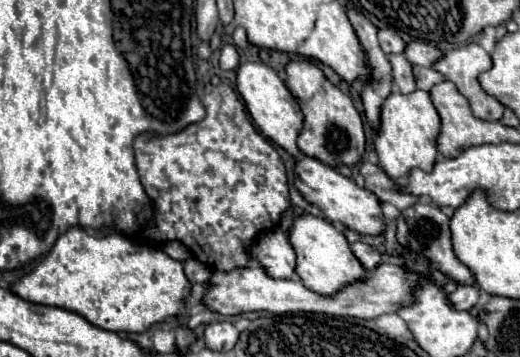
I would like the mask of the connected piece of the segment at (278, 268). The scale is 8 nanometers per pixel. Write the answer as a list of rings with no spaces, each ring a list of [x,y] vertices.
[[[282,229],[260,235],[250,247],[252,259],[262,263],[270,277],[294,279],[296,277],[296,251]]]

